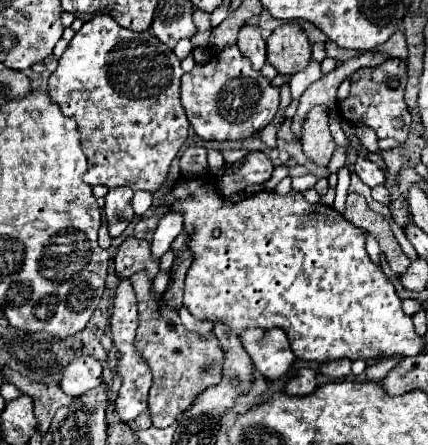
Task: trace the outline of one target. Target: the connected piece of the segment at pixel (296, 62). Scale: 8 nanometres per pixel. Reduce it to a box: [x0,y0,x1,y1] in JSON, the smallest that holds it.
[267,22,311,76]

